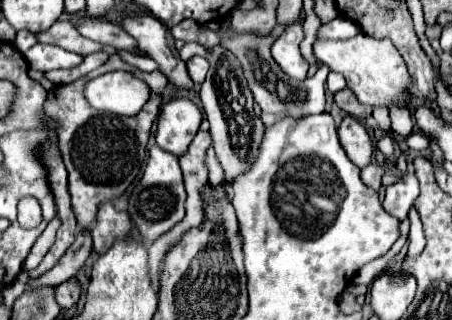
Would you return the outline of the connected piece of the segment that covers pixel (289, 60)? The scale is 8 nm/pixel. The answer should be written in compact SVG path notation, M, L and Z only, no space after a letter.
M291 23L287 29L277 37L277 41L271 47L273 59L279 63L279 67L293 79L305 79L309 63L303 59L299 45L303 41L303 25Z

